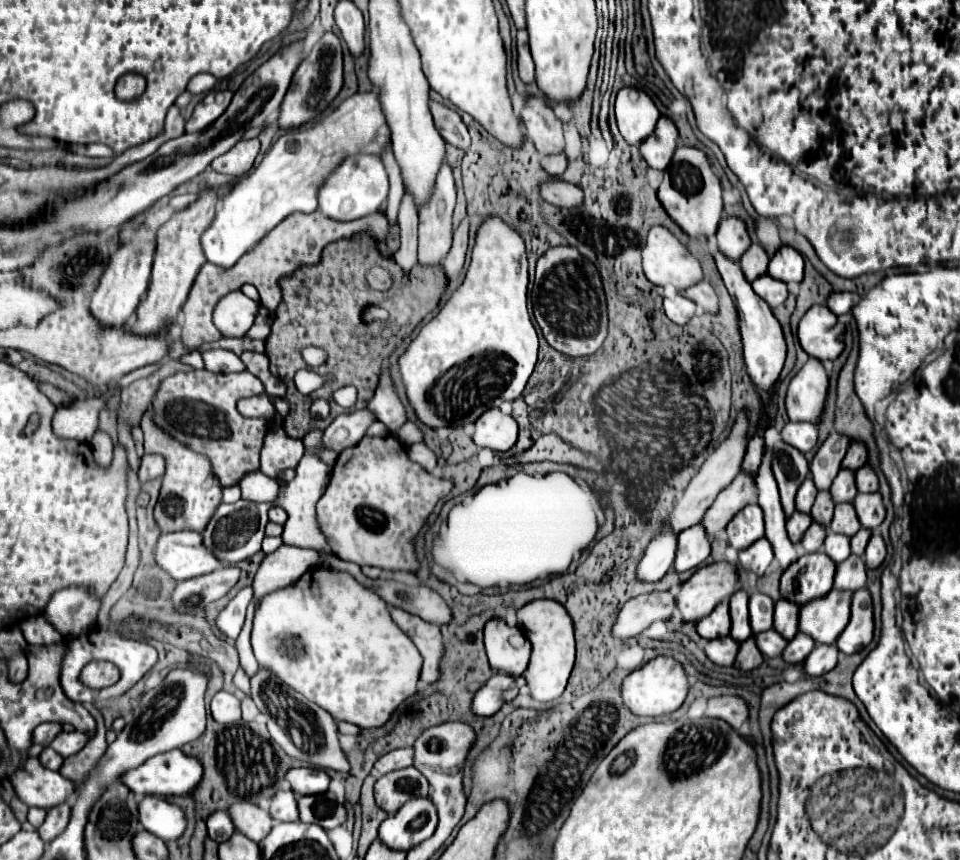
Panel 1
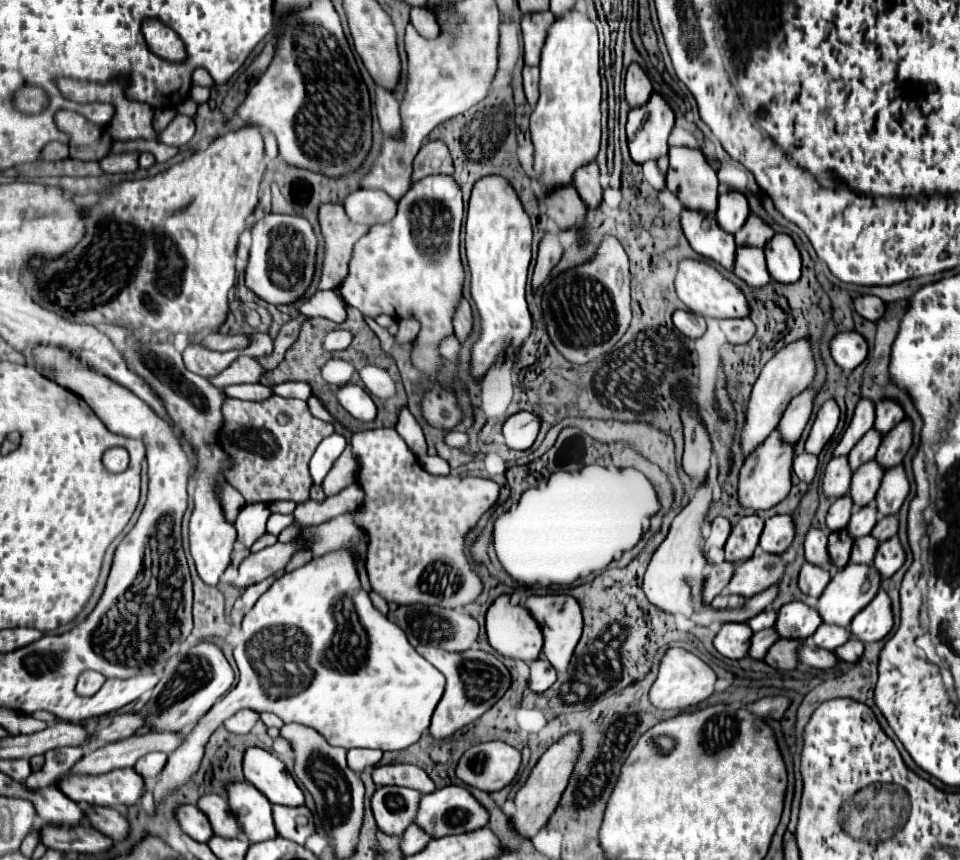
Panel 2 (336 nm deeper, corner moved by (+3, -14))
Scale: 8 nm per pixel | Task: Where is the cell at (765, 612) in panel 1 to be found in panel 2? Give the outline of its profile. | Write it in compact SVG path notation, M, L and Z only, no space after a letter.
M767 609L767 611L761 611L759 615L755 615L753 619L749 619L747 623L749 623L749 627L751 627L753 631L761 631L761 629L773 627L773 625L775 625L775 619L777 619L775 611L773 611L773 609Z

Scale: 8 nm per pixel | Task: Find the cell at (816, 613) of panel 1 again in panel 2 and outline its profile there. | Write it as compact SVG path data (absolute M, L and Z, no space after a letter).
M849 563L847 567L839 569L837 575L829 581L827 589L823 591L821 599L817 601L817 611L825 623L849 627L851 619L873 601L873 597L879 591L879 585L881 585L881 575L879 575L879 571L875 571L873 565Z

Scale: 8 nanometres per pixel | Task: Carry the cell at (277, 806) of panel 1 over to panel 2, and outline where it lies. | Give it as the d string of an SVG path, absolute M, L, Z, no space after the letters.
M245 781L231 783L231 787L227 787L227 799L249 843L259 843L277 837L275 823L271 817L271 803L259 789Z

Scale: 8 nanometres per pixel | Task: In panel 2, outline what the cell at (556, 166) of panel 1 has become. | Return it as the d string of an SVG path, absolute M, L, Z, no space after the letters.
M549 233L543 237L541 245L539 245L539 257L537 257L537 265L535 265L535 273L533 273L533 291L537 291L543 281L549 277L551 269L559 263L563 255L563 247L559 243L559 235L557 233Z

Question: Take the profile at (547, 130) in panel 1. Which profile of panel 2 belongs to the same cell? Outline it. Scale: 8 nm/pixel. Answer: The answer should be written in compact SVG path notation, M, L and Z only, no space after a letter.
M591 161L589 165L575 171L573 187L579 191L581 199L591 209L599 209L599 205L603 201L603 189L601 189L601 183L599 183L599 167L597 167L595 161Z

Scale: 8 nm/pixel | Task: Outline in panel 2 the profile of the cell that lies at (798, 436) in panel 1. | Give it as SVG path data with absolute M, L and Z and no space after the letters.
M809 453L797 455L795 461L793 461L793 471L797 473L797 477L801 481L805 481L807 485L811 485L813 479L815 479L815 473L817 473L817 457L809 455Z

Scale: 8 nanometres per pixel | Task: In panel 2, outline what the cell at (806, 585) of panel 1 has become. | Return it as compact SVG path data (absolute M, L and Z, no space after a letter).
M847 529L835 531L835 535L829 535L829 555L833 565L837 565L839 569L845 567L849 563L851 547L853 547L853 539L851 535L847 535Z

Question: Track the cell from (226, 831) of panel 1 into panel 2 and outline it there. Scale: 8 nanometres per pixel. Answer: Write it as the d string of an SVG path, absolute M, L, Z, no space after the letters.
M191 805L177 807L175 809L175 817L177 817L183 833L187 833L195 841L205 843L213 835L209 819L197 807L191 807Z

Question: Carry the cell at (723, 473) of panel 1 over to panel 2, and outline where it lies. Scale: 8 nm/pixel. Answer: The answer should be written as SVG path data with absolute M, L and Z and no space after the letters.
M809 337L797 339L775 353L775 357L763 367L753 387L753 393L751 393L751 401L747 407L747 421L743 429L743 453L745 455L749 455L759 443L765 441L765 437L779 425L779 419L783 411L787 409L789 401L801 391L805 391L813 383L813 379L815 379L815 359L813 359Z

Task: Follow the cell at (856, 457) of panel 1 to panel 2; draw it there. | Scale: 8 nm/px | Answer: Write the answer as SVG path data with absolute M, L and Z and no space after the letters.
M881 399L877 403L877 417L875 417L875 429L883 435L889 433L901 419L905 417L903 407L893 399Z

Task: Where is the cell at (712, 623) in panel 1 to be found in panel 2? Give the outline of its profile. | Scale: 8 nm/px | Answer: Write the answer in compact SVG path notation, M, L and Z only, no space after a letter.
M725 623L715 637L715 647L723 657L743 659L751 645L751 627L747 623Z

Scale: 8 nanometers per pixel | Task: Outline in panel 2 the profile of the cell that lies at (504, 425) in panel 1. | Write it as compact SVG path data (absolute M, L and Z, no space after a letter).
M529 411L511 415L503 425L503 437L511 449L529 449L541 429L541 419Z

